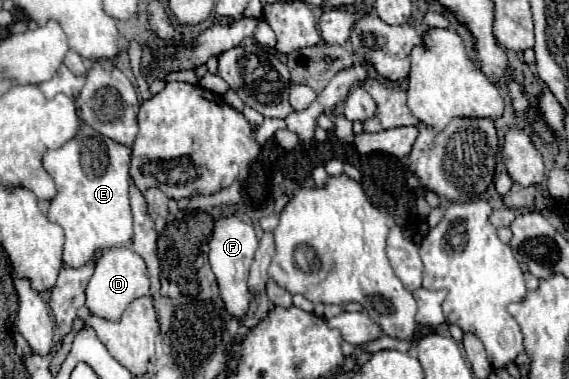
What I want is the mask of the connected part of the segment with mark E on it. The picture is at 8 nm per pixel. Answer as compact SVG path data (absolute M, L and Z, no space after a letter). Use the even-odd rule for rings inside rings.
M82 125L78 137L64 147L48 151L44 169L56 181L58 195L50 201L48 219L58 223L66 233L62 261L68 267L84 267L96 251L124 247L132 241L132 211L128 201L130 149L106 141L88 125Z

